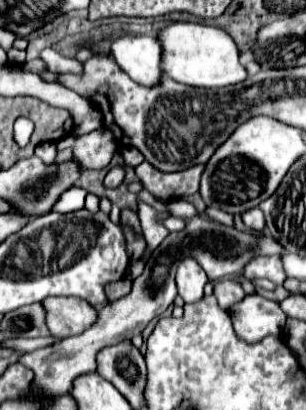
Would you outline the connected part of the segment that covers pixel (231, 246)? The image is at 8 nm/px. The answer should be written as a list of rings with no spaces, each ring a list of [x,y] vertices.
[[[197,214],[185,224],[181,232],[171,232],[161,242],[161,246],[153,250],[153,256],[145,264],[143,274],[133,280],[131,292],[125,298],[119,298],[117,302],[103,306],[99,310],[99,322],[91,326],[91,330],[85,330],[83,334],[79,334],[79,338],[65,338],[55,346],[45,346],[29,354],[23,354],[19,362],[35,372],[35,384],[39,384],[39,390],[43,388],[43,394],[69,392],[73,388],[75,378],[97,370],[95,358],[99,350],[123,340],[131,340],[133,336],[141,334],[155,316],[163,314],[173,304],[177,296],[175,272],[181,260],[195,258],[207,270],[209,280],[221,280],[225,276],[241,272],[247,266],[247,262],[251,262],[251,258],[271,254],[283,254],[283,246],[271,234],[241,232],[235,226],[225,226],[217,220],[207,218],[205,214]]]

